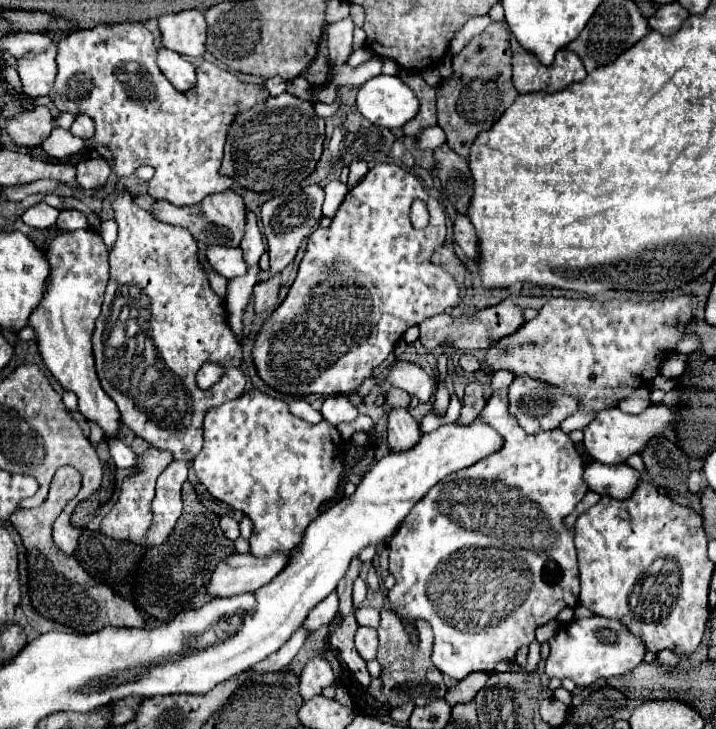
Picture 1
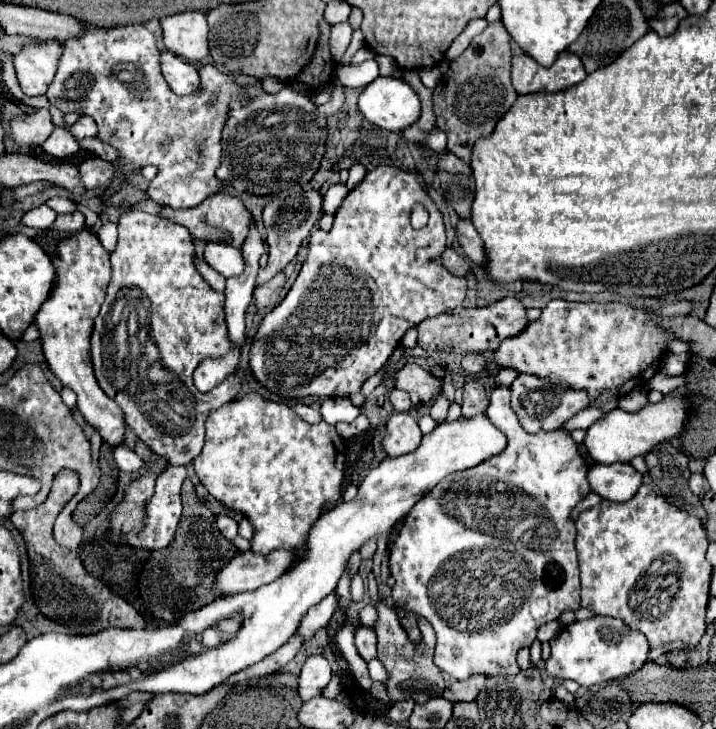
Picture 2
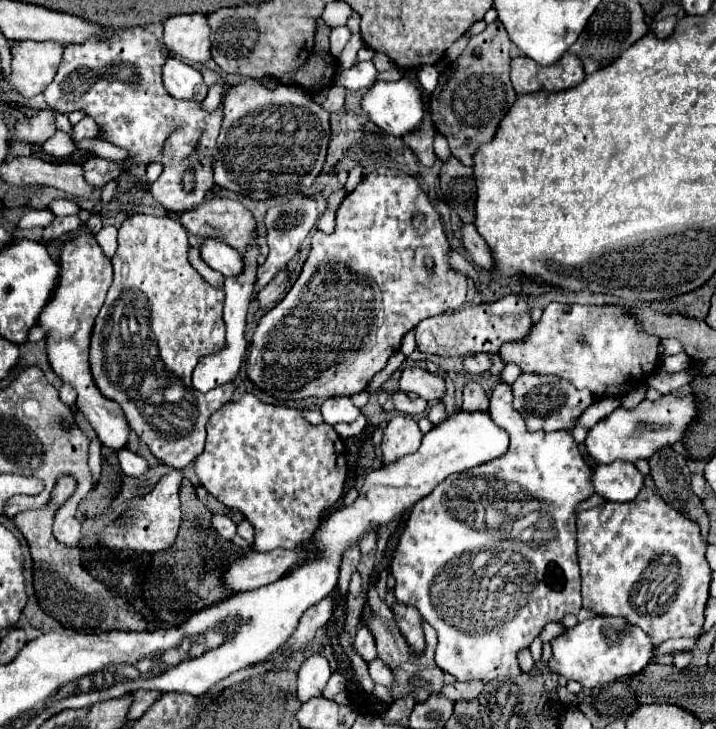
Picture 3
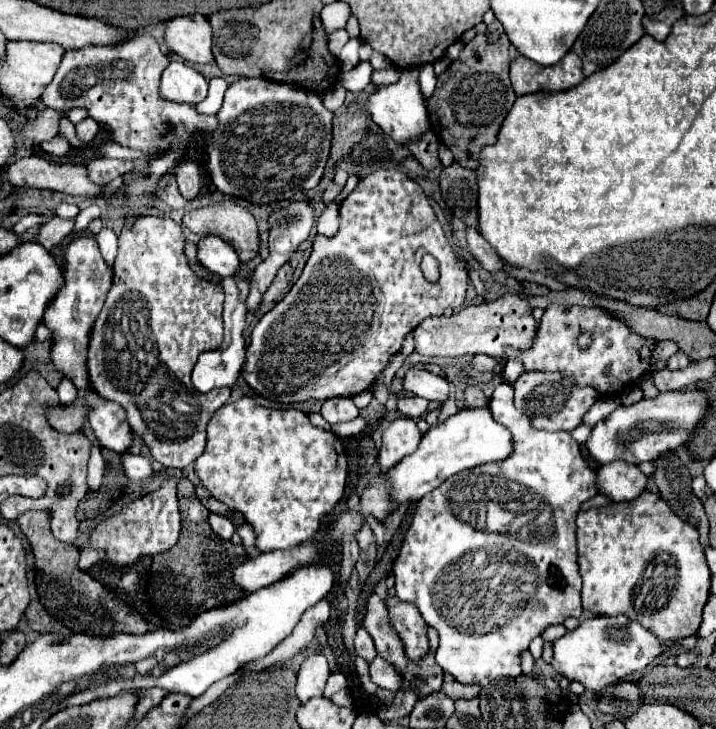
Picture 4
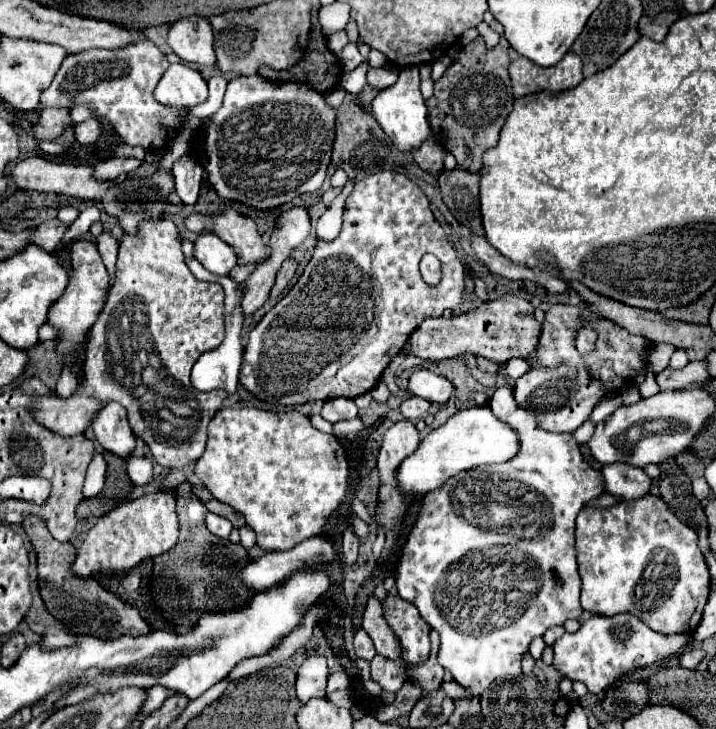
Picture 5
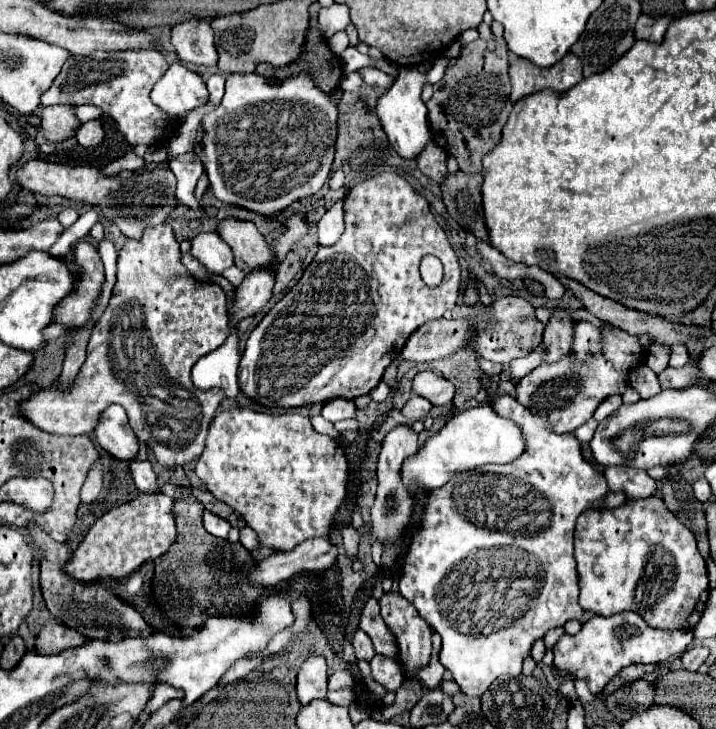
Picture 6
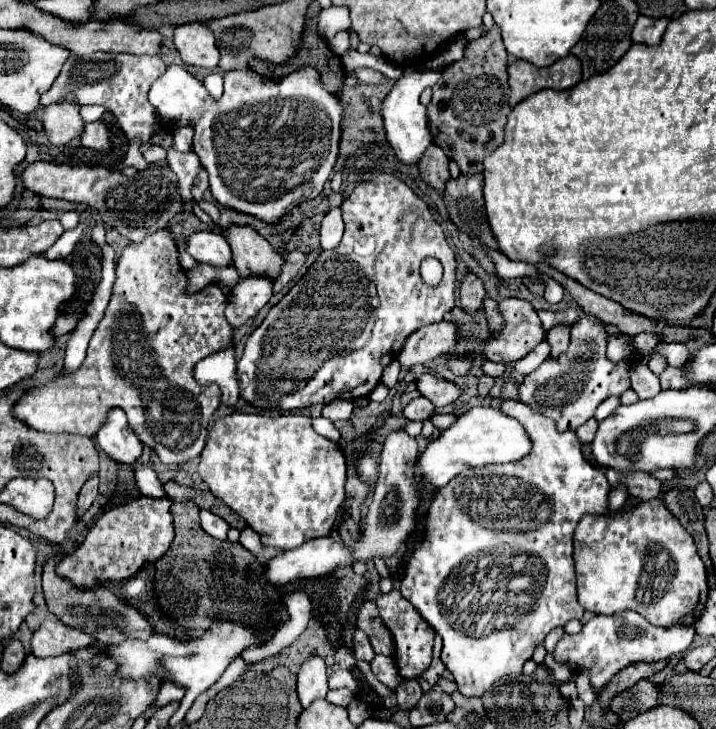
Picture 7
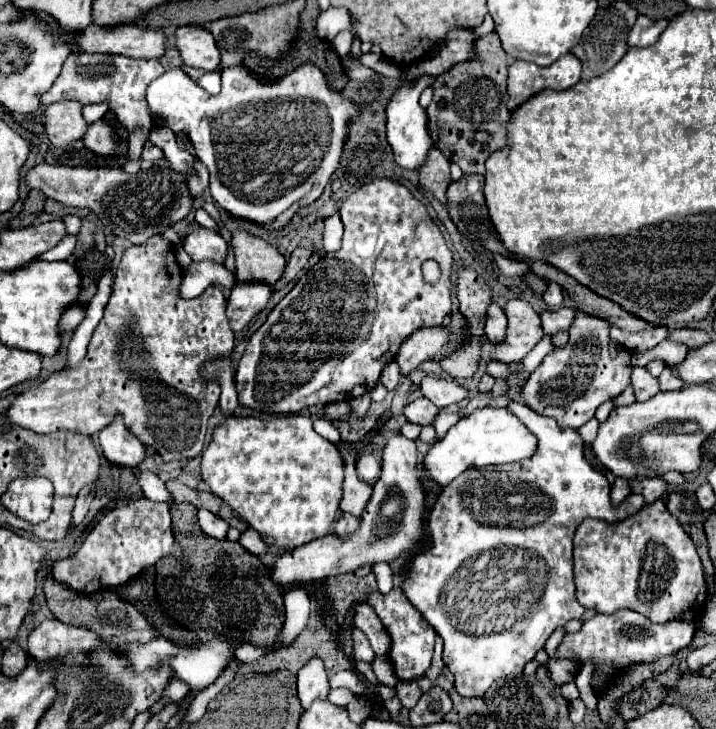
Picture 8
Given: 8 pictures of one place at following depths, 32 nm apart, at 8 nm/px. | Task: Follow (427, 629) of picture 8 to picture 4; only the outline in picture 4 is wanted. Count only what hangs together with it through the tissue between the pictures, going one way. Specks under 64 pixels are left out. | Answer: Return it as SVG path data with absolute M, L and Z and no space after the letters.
M396 596L386 598L386 608L388 608L388 618L398 632L406 658L408 660L422 660L424 654L428 652L428 624L420 616L418 608L412 606L410 602L402 602Z

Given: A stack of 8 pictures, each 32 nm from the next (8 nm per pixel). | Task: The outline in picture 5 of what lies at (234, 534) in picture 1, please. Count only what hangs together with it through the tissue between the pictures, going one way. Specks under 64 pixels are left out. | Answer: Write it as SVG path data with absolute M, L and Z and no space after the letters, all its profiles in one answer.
M208 512L208 514L206 514L206 528L208 528L212 534L220 536L220 538L228 538L228 536L230 536L230 530L232 530L232 524L230 524L226 518Z

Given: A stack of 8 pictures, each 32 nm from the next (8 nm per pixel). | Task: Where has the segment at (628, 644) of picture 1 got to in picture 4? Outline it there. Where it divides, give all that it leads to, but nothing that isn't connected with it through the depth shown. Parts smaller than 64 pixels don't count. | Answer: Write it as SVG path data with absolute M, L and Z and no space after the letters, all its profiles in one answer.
M594 616L584 620L576 630L566 632L562 638L554 642L554 660L552 666L566 676L568 680L578 680L590 692L600 692L602 688L616 684L618 680L644 670L652 664L660 654L668 650L676 650L678 638L674 640L660 640L656 634L646 630L636 620L628 616Z

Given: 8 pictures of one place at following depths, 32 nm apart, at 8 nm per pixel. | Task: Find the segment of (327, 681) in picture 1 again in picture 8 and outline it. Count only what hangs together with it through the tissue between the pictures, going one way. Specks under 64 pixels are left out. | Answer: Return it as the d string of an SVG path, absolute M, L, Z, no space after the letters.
M314 658L306 662L298 672L298 698L302 706L310 708L310 704L316 698L326 700L328 692L330 692L330 684L328 684L328 676L322 660Z

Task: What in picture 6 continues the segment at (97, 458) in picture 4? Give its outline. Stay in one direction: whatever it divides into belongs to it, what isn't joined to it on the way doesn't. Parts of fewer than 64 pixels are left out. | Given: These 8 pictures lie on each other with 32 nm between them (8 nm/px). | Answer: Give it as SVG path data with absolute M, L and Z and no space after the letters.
M98 462L92 472L88 474L84 486L82 486L82 494L80 494L80 502L82 504L92 504L98 494L100 494L100 488L102 488L102 464Z

